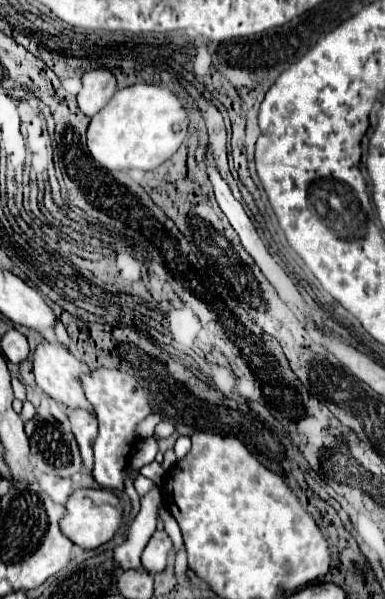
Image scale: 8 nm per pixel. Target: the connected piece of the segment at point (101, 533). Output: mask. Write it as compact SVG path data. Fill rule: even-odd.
M77 489L71 493L71 497L65 503L65 515L59 521L61 533L65 533L75 545L83 549L95 549L103 543L107 543L115 531L121 527L121 515L123 507L119 499L105 489Z

